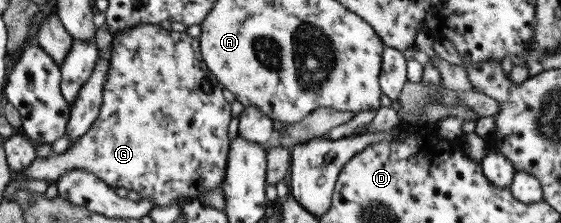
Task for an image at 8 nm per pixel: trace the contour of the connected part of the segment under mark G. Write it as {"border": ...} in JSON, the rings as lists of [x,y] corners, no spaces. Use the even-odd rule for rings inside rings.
{"border":[[[137,24],[132,28],[127,28],[117,32],[117,35],[112,39],[111,58],[108,64],[107,78],[103,84],[103,104],[97,118],[87,133],[71,145],[62,154],[51,154],[51,157],[37,156],[33,163],[23,170],[17,171],[18,179],[29,177],[33,181],[48,181],[57,182],[62,176],[66,176],[72,171],[82,171],[91,173],[105,181],[109,187],[124,187],[129,191],[137,191],[143,199],[152,199],[157,206],[168,206],[175,199],[190,199],[191,197],[200,198],[207,190],[213,190],[223,185],[223,180],[226,174],[227,155],[229,155],[230,140],[227,133],[229,123],[231,123],[231,104],[223,97],[224,87],[217,81],[213,73],[209,72],[207,65],[203,62],[200,53],[200,41],[197,38],[191,37],[187,32],[177,32],[170,29],[164,29],[159,24]],[[207,79],[211,90],[205,92],[201,81]]]}

